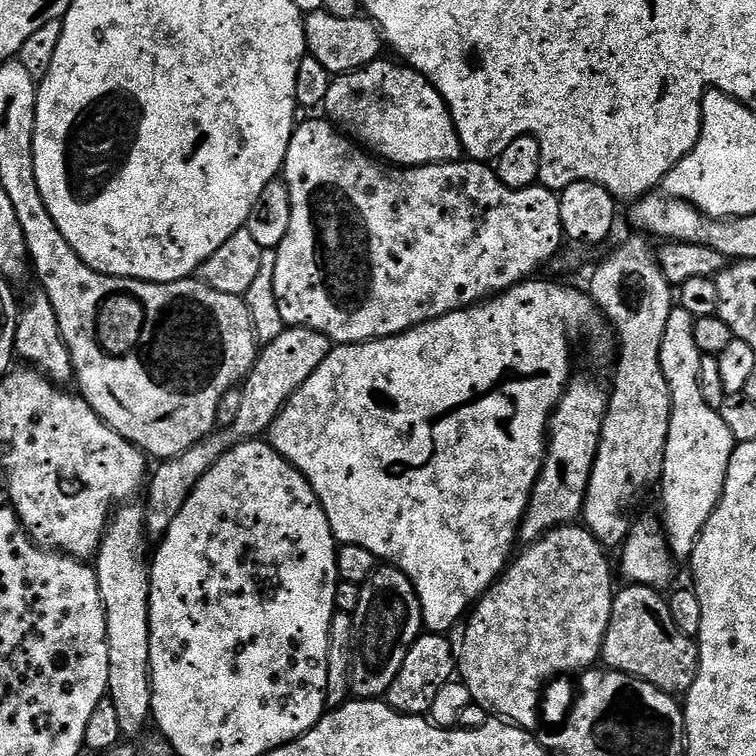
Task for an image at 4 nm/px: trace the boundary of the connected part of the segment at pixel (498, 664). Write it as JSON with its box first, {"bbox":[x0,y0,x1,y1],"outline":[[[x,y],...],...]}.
{"bbox":[458,526,614,729],"outline":[[[565,526],[563,528],[554,528],[552,531],[541,536],[539,540],[529,543],[528,548],[520,557],[513,559],[508,567],[504,569],[499,580],[480,597],[478,603],[471,609],[467,617],[464,628],[464,653],[461,651],[458,656],[458,676],[464,679],[464,688],[469,692],[471,703],[477,704],[491,714],[507,723],[515,724],[517,728],[535,729],[536,712],[542,708],[542,693],[545,691],[544,680],[551,676],[555,678],[563,677],[565,674],[576,674],[581,670],[588,670],[593,667],[595,660],[599,661],[604,647],[604,635],[610,622],[612,613],[612,597],[614,587],[612,588],[612,568],[608,565],[606,549],[604,545],[598,543],[593,538],[592,533],[587,527]]]}

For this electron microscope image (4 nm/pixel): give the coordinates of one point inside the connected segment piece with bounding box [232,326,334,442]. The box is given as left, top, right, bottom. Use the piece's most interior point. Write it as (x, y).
(281, 368)

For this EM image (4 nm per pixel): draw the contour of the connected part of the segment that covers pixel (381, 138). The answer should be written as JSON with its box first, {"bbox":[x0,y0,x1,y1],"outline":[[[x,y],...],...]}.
{"bbox":[322,62,461,166],"outline":[[[373,62],[354,72],[337,75],[322,105],[323,111],[328,111],[327,119],[343,129],[357,145],[365,149],[373,148],[368,150],[392,166],[447,164],[461,159],[460,139],[448,110],[448,103],[440,96],[440,91],[415,68],[401,66],[399,63],[384,63]]]}

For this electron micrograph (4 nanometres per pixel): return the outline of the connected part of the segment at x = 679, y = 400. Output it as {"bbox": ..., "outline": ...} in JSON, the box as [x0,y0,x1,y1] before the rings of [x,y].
{"bbox":[660,307,737,558],"outline":[[[673,307],[670,319],[666,321],[666,334],[662,334],[662,354],[660,355],[660,365],[662,366],[662,374],[666,378],[668,383],[668,389],[670,390],[670,402],[672,403],[672,413],[670,414],[670,430],[668,431],[668,437],[666,438],[666,446],[664,447],[664,471],[662,473],[662,485],[664,489],[660,492],[660,508],[664,511],[664,520],[662,519],[662,531],[665,536],[668,537],[668,546],[673,557],[684,558],[691,557],[694,546],[696,545],[696,539],[702,534],[702,530],[706,526],[706,522],[710,518],[710,514],[714,514],[714,510],[719,506],[720,499],[724,493],[724,483],[726,482],[726,474],[728,473],[728,467],[730,466],[730,458],[732,452],[736,449],[737,442],[730,434],[730,429],[726,427],[726,422],[722,422],[719,411],[717,409],[706,406],[706,398],[702,398],[702,386],[700,385],[700,362],[702,354],[698,350],[698,346],[694,340],[694,326],[697,319],[693,317],[690,312],[682,307]]]}

